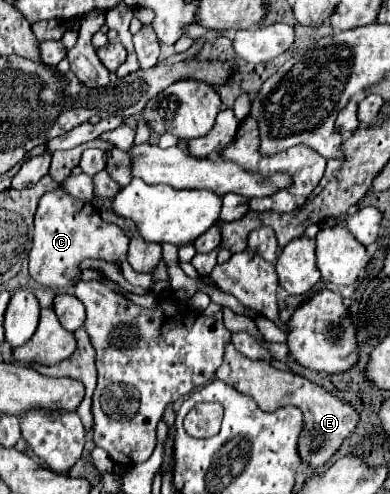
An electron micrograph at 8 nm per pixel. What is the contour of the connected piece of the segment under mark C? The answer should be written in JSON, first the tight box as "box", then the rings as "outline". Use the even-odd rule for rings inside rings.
{"box":[28,187,130,293],"outline":[[[58,187],[42,195],[34,215],[34,237],[32,249],[28,253],[30,275],[44,287],[72,293],[80,275],[78,265],[82,259],[106,259],[116,263],[126,259],[128,243],[130,239],[126,233],[114,223],[104,223],[90,201],[74,199],[70,193]]]}

